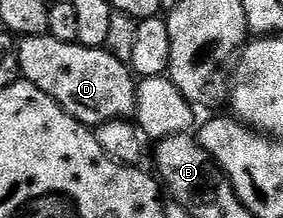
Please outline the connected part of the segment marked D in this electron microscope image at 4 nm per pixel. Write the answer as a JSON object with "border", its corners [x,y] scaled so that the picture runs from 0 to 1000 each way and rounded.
{"border":[[[170,156],[64,183],[71,349],[170,431],[244,532],[307,578],[470,537],[481,367],[463,317],[375,220],[300,220],[293,202],[212,193]]]}

